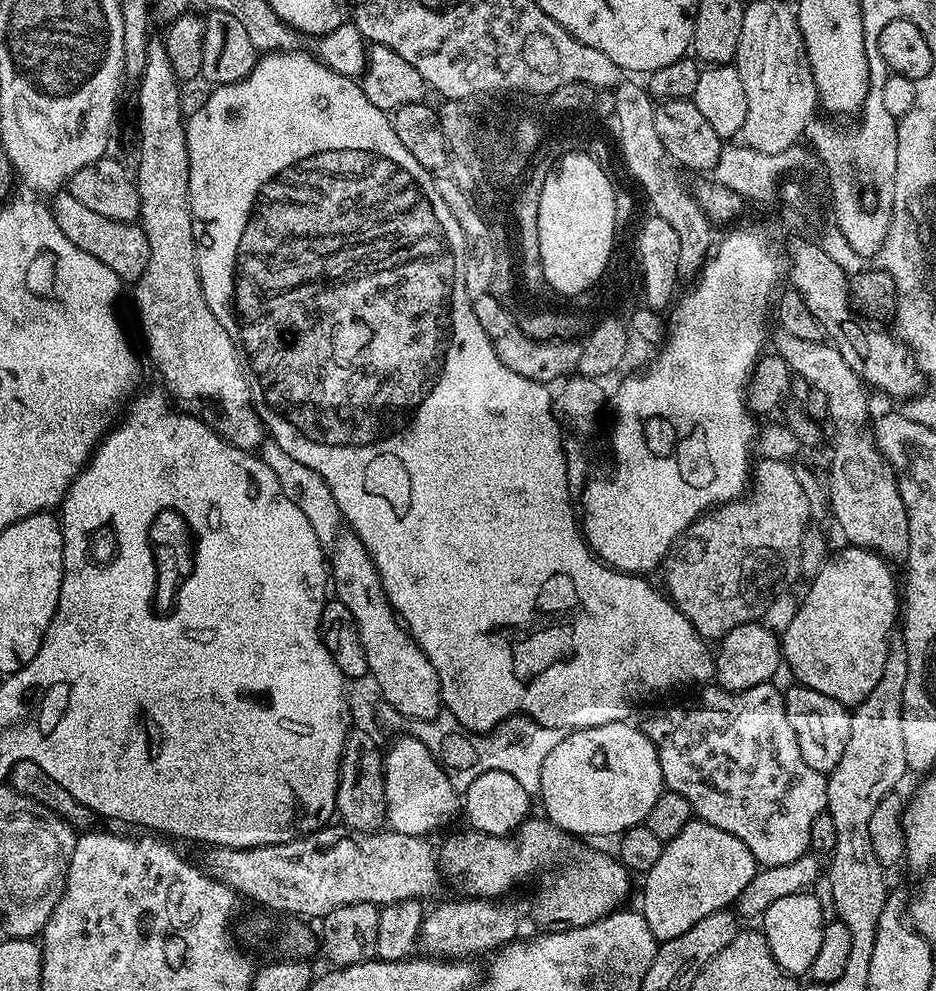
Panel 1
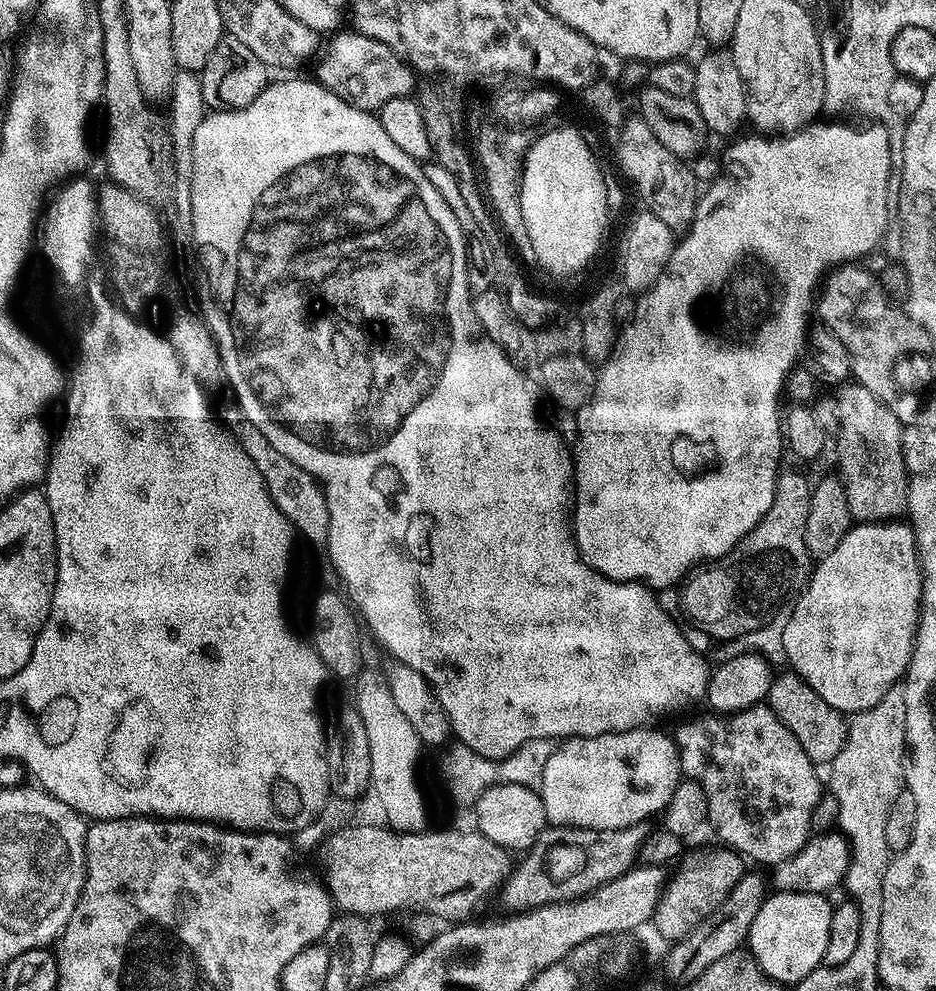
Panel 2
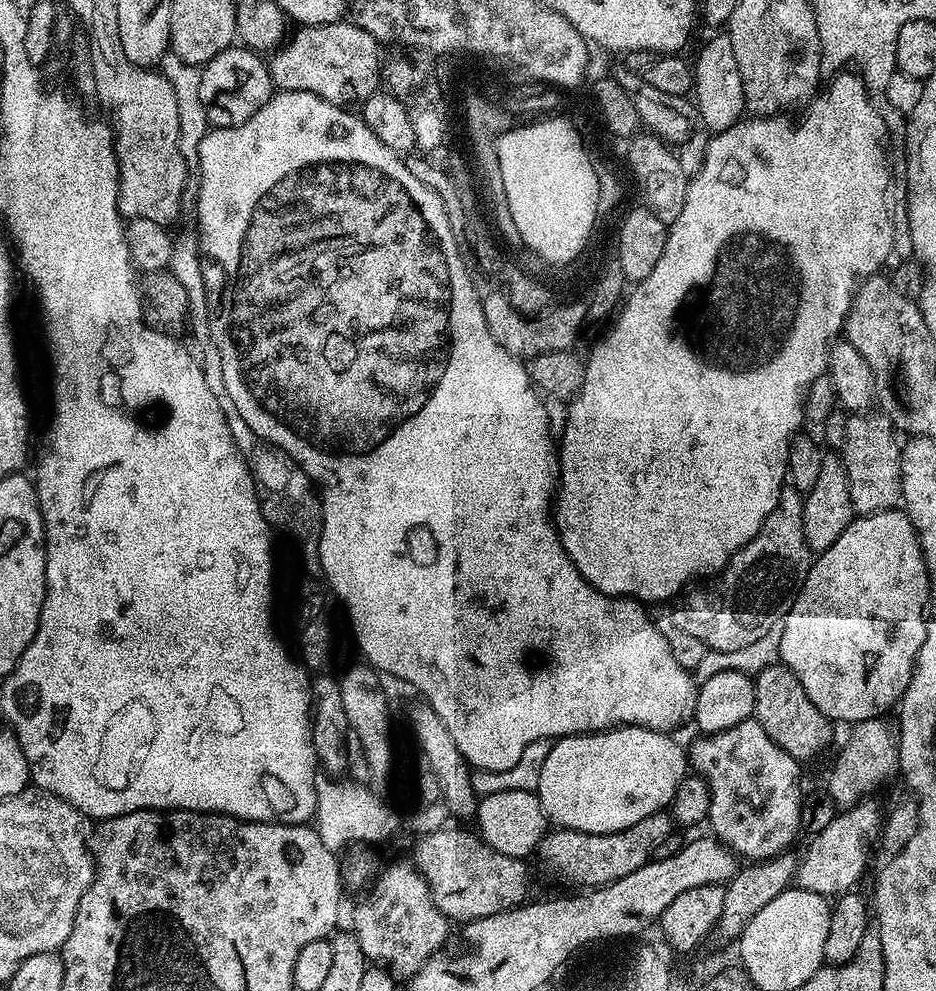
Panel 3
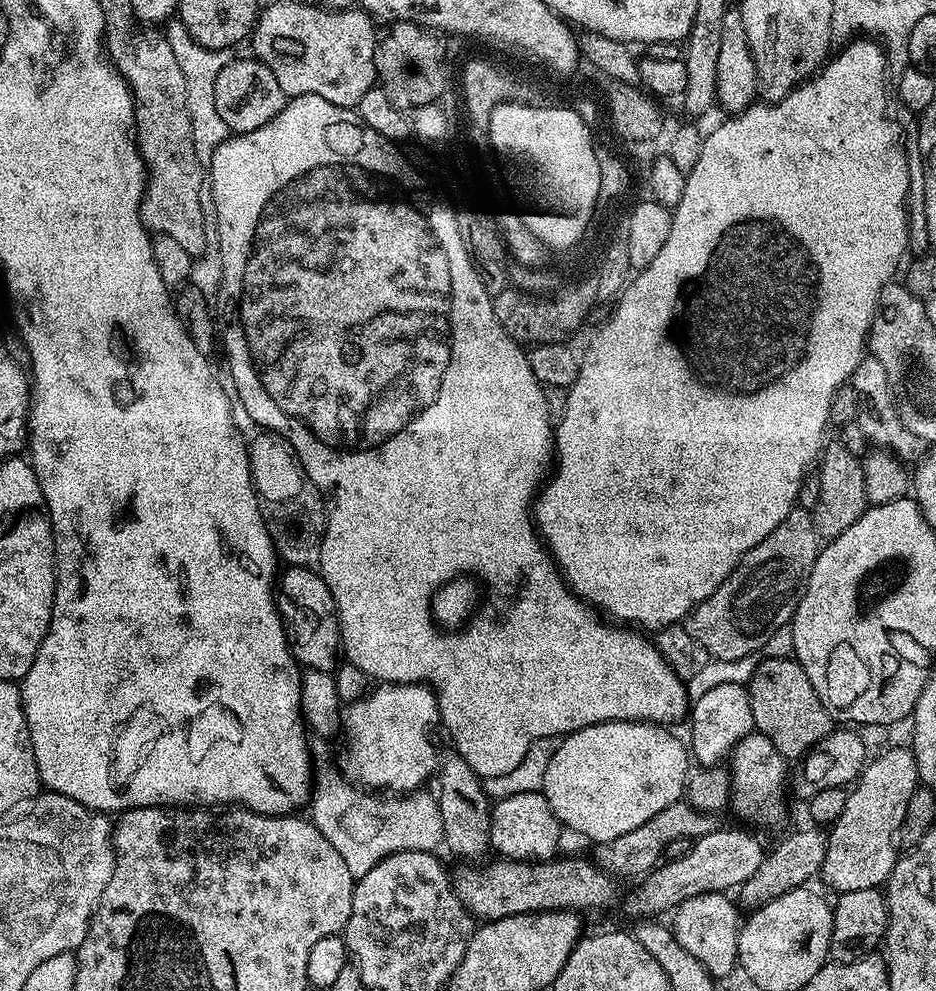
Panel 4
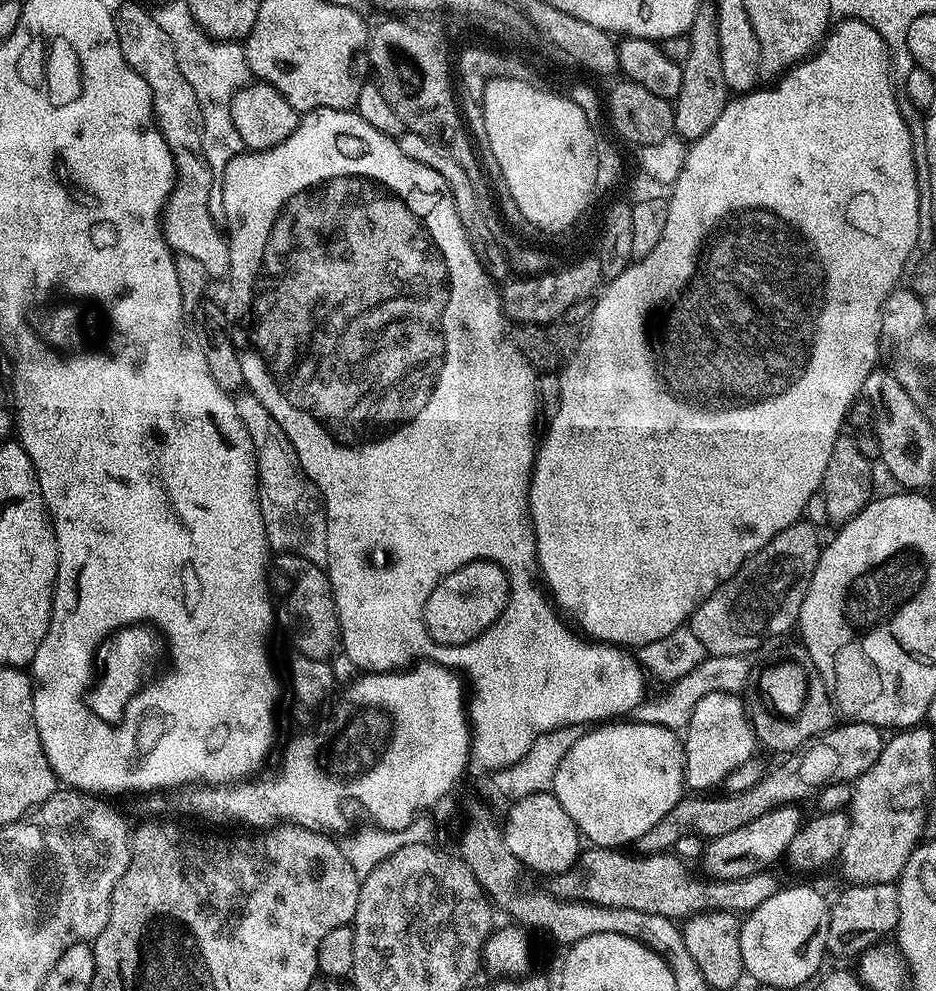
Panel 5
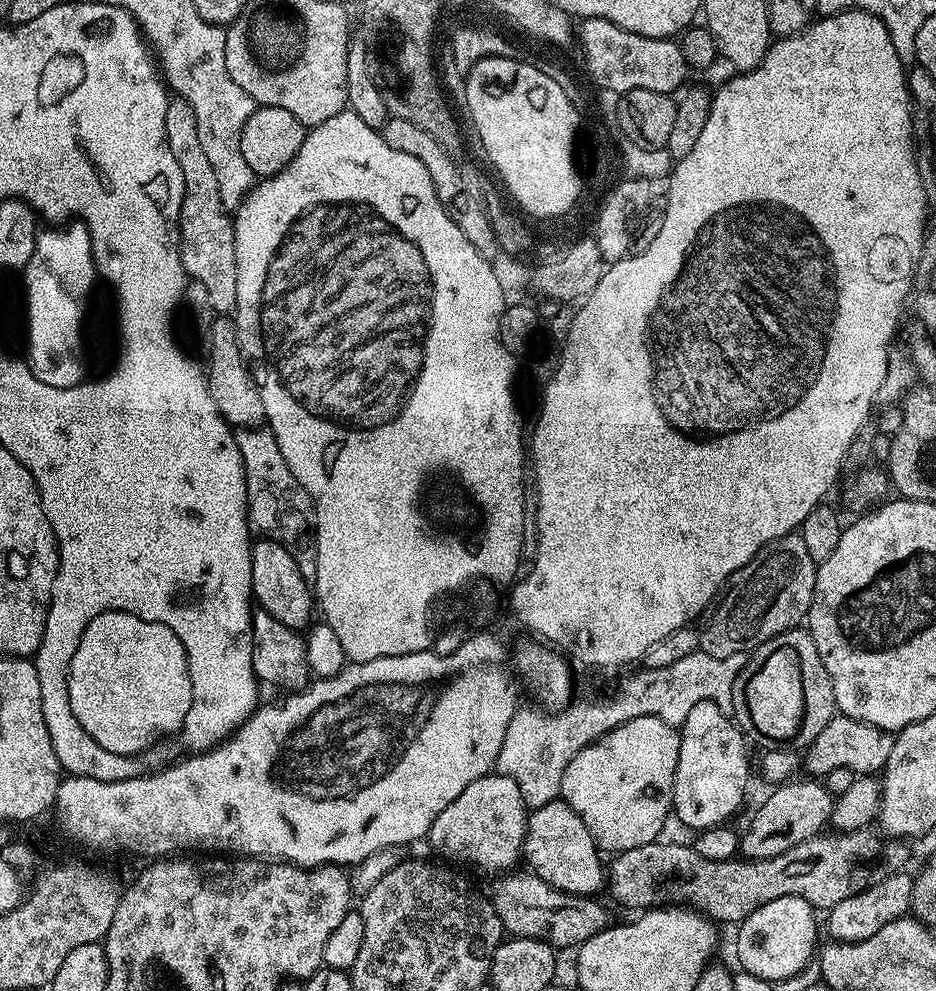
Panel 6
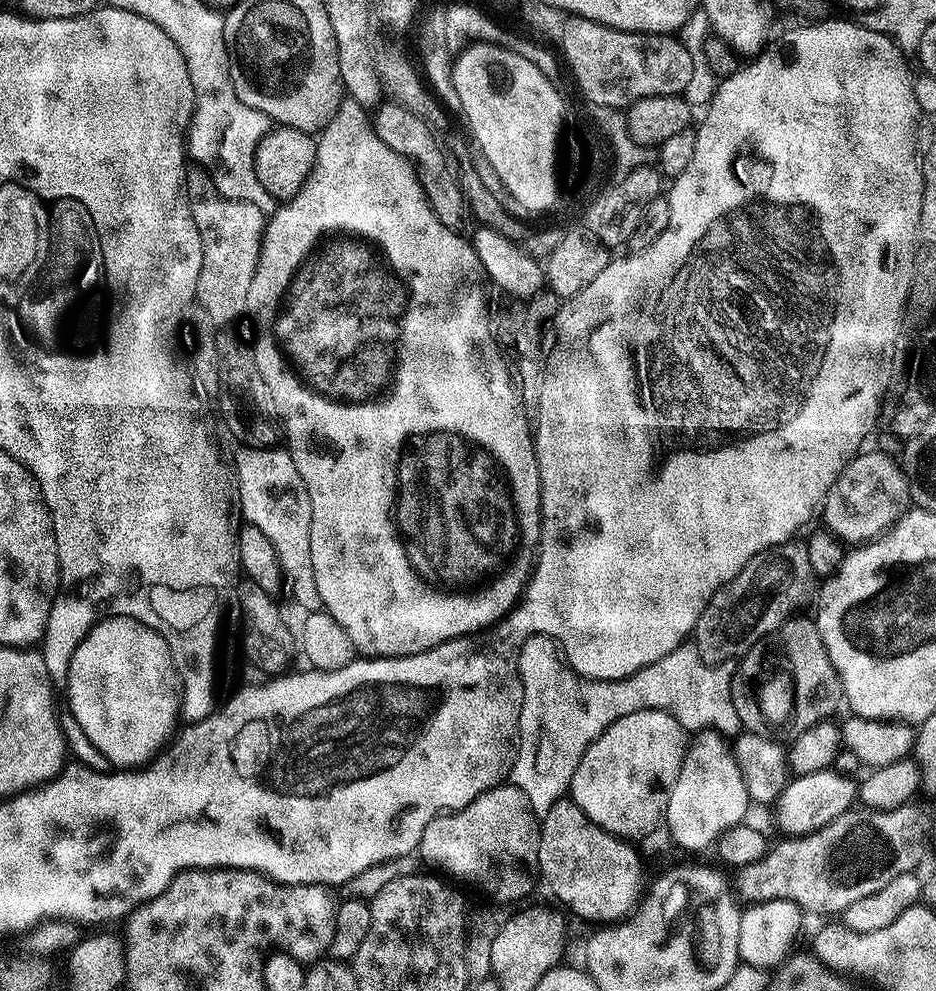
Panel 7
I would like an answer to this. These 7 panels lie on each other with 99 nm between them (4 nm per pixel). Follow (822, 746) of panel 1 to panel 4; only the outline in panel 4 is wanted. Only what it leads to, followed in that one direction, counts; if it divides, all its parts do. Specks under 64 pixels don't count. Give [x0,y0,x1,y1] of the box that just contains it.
[746,658,834,758]

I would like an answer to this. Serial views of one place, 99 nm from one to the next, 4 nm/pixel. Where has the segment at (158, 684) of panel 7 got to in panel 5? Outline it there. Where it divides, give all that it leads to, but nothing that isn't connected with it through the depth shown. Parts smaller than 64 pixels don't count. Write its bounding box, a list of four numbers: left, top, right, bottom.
[86,625,160,725]

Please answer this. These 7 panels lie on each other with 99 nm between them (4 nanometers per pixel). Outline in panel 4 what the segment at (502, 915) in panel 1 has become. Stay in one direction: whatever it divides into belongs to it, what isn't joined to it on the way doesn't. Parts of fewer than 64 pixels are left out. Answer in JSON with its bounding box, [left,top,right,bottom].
[598,802,718,878]

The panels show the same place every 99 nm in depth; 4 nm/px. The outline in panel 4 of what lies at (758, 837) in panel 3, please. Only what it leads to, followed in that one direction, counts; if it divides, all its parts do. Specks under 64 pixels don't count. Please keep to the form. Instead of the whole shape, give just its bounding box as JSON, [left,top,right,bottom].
[730,730,790,829]

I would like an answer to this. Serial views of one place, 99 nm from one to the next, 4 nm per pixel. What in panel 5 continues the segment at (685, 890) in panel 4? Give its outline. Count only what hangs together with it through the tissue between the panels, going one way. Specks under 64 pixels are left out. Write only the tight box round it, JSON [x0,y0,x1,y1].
[704,804,802,880]

